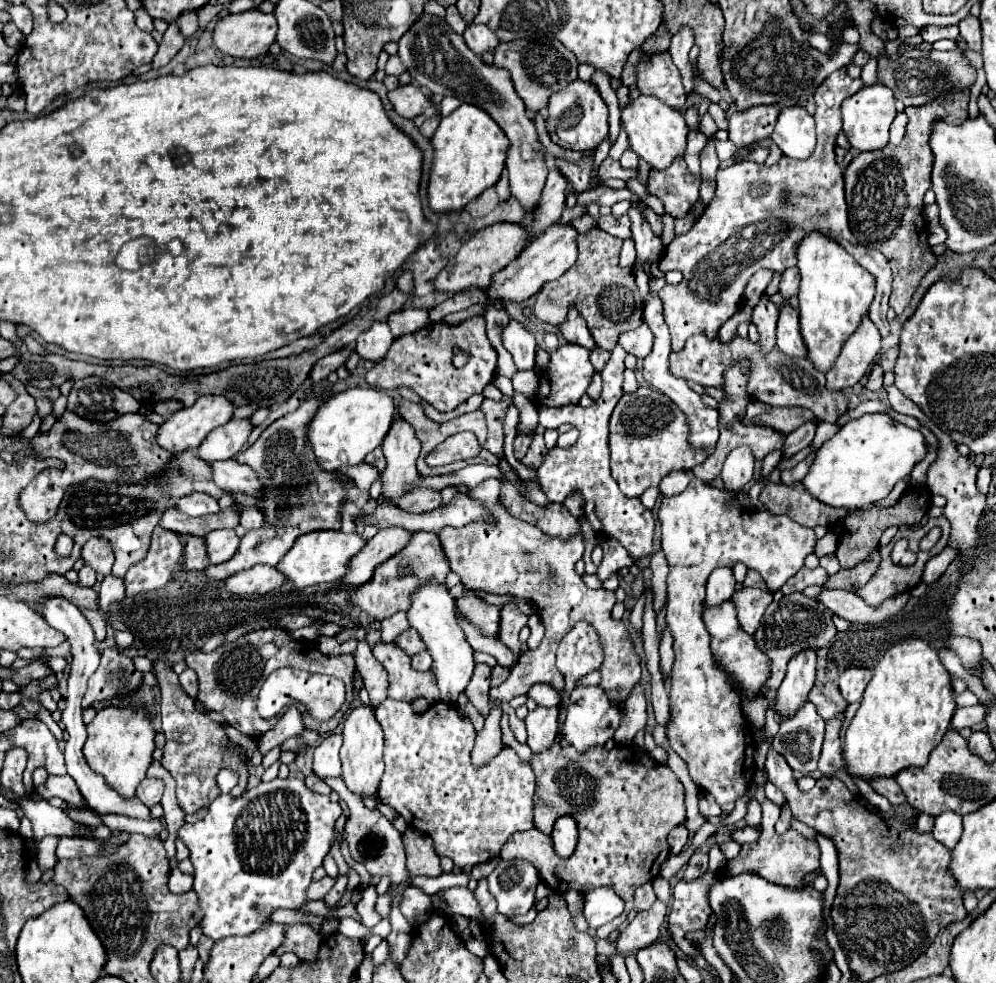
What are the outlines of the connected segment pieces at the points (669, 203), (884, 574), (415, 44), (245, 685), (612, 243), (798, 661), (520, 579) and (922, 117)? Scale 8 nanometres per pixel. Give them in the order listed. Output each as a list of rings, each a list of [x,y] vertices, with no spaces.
[[[682,157],[674,161],[668,169],[658,171],[650,169],[648,173],[648,193],[658,197],[666,213],[672,217],[684,217],[688,209],[698,201],[698,189],[700,189],[700,179],[696,179]]]
[[[938,517],[938,519],[930,519],[928,525],[924,525],[922,529],[904,529],[904,531],[900,531],[900,533],[896,535],[896,539],[900,539],[902,535],[916,535],[916,545],[918,545],[920,539],[922,539],[932,527],[940,527],[940,529],[942,529],[942,537],[940,537],[938,543],[934,545],[934,549],[930,549],[930,551],[918,551],[918,561],[916,561],[912,567],[902,567],[902,565],[892,563],[892,559],[890,559],[890,551],[892,551],[894,541],[892,541],[890,545],[886,545],[886,547],[880,547],[880,565],[878,565],[878,569],[874,571],[874,575],[870,577],[870,581],[868,581],[862,589],[856,591],[858,597],[862,597],[862,599],[866,601],[866,605],[870,605],[870,607],[878,607],[878,605],[882,605],[882,601],[886,601],[888,597],[894,597],[896,593],[906,593],[906,591],[914,589],[914,587],[920,583],[920,577],[922,577],[922,571],[924,571],[926,561],[928,561],[930,557],[938,555],[938,553],[946,547],[946,543],[948,543],[948,535],[950,535],[950,523],[946,521],[946,517]]]
[[[428,13],[420,15],[420,19],[398,41],[398,45],[400,45],[398,55],[402,63],[408,67],[412,81],[420,89],[424,89],[430,95],[440,95],[440,97],[450,95],[460,99],[462,103],[480,107],[482,111],[490,113],[490,117],[506,133],[510,141],[510,147],[506,153],[510,191],[512,191],[512,197],[516,197],[520,205],[528,213],[532,213],[540,199],[542,187],[546,183],[548,165],[544,159],[544,147],[540,145],[536,135],[536,127],[532,119],[526,115],[526,105],[522,105],[522,101],[518,101],[518,95],[514,93],[510,73],[506,73],[506,69],[486,65],[476,53],[468,49],[462,35],[456,35],[444,19],[438,19]]]
[[[270,627],[270,629],[260,629],[260,631],[252,631],[242,635],[240,639],[232,641],[232,643],[224,643],[222,647],[218,647],[216,651],[204,653],[204,651],[192,651],[186,655],[186,663],[188,667],[192,667],[198,675],[198,701],[212,711],[222,713],[228,723],[238,729],[240,733],[248,735],[248,737],[260,737],[266,733],[266,729],[272,729],[279,719],[287,710],[287,707],[282,709],[278,716],[270,719],[262,719],[256,711],[256,699],[258,699],[258,691],[262,681],[280,667],[296,667],[296,669],[304,669],[304,671],[322,671],[324,675],[332,675],[338,677],[340,681],[344,681],[348,697],[346,703],[338,713],[328,723],[319,723],[315,721],[306,711],[304,705],[297,704],[297,708],[302,712],[303,722],[307,729],[314,729],[318,735],[326,735],[332,733],[340,723],[343,717],[352,705],[352,695],[354,695],[354,657],[350,655],[324,655],[320,653],[314,645],[308,645],[304,641],[294,639],[286,629],[280,627]]]
[[[594,227],[592,231],[578,235],[578,261],[572,265],[560,279],[542,285],[534,313],[540,321],[558,325],[564,321],[568,307],[576,303],[578,311],[588,323],[592,337],[600,349],[614,349],[618,343],[618,335],[642,325],[642,297],[636,287],[632,267],[620,267],[618,253],[622,247],[622,239],[608,235],[606,231]]]
[[[804,649],[796,653],[788,661],[786,677],[776,693],[774,711],[782,719],[790,719],[802,703],[808,699],[808,691],[814,685],[814,669],[816,669],[816,649]]]
[[[486,479],[478,487],[474,487],[468,493],[472,499],[484,501],[496,515],[498,523],[496,525],[486,525],[486,523],[470,523],[462,529],[452,529],[446,527],[442,529],[440,541],[444,547],[444,553],[450,561],[452,571],[462,579],[464,587],[468,589],[484,589],[496,595],[514,595],[514,597],[524,597],[526,601],[532,601],[536,607],[546,633],[538,649],[526,651],[518,657],[518,661],[512,665],[510,677],[490,689],[490,697],[496,701],[510,701],[518,695],[526,695],[532,685],[536,683],[548,683],[554,689],[562,691],[564,689],[564,675],[556,667],[556,647],[560,639],[574,627],[578,621],[588,621],[600,635],[600,641],[604,645],[604,663],[602,663],[602,681],[600,687],[608,693],[610,701],[614,705],[620,705],[626,701],[634,685],[640,681],[640,657],[634,649],[634,643],[628,635],[626,623],[620,619],[612,619],[612,607],[616,603],[614,593],[606,589],[590,589],[582,577],[576,573],[574,563],[584,555],[584,539],[582,535],[576,535],[568,541],[562,541],[558,537],[548,537],[540,533],[538,527],[524,523],[520,519],[510,517],[500,505],[498,505],[498,495],[500,495],[500,481],[496,479]]]
[[[954,93],[944,101],[928,103],[922,107],[906,107],[908,129],[900,145],[886,145],[880,151],[858,153],[844,171],[846,203],[850,229],[860,245],[874,247],[886,255],[894,273],[894,285],[890,295],[890,307],[900,315],[922,277],[936,265],[938,257],[928,245],[926,221],[922,217],[924,193],[930,189],[930,169],[934,153],[930,153],[930,133],[934,121],[942,117],[946,123],[962,123],[968,117],[968,93]]]

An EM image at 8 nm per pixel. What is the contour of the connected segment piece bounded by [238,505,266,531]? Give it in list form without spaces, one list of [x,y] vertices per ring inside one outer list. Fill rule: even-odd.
[[[238,505],[240,509],[242,509],[242,519],[240,519],[240,523],[242,523],[242,527],[246,529],[246,531],[254,531],[254,529],[260,529],[262,525],[266,525],[266,521],[262,519],[262,515],[260,515],[260,511],[248,511],[246,507],[242,507],[242,505]]]

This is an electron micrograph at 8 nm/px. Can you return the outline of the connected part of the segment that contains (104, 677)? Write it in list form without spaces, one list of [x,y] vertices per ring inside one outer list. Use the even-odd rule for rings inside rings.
[[[108,647],[100,653],[100,667],[88,681],[88,691],[82,699],[82,707],[88,709],[96,701],[132,695],[140,689],[140,685],[142,673],[134,667],[132,659],[120,653],[116,647]]]

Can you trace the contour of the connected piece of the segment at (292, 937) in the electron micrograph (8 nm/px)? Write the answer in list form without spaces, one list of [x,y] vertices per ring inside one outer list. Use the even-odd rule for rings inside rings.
[[[292,925],[286,927],[284,943],[276,949],[276,955],[292,951],[300,957],[300,961],[314,963],[320,949],[320,935],[310,925]]]

